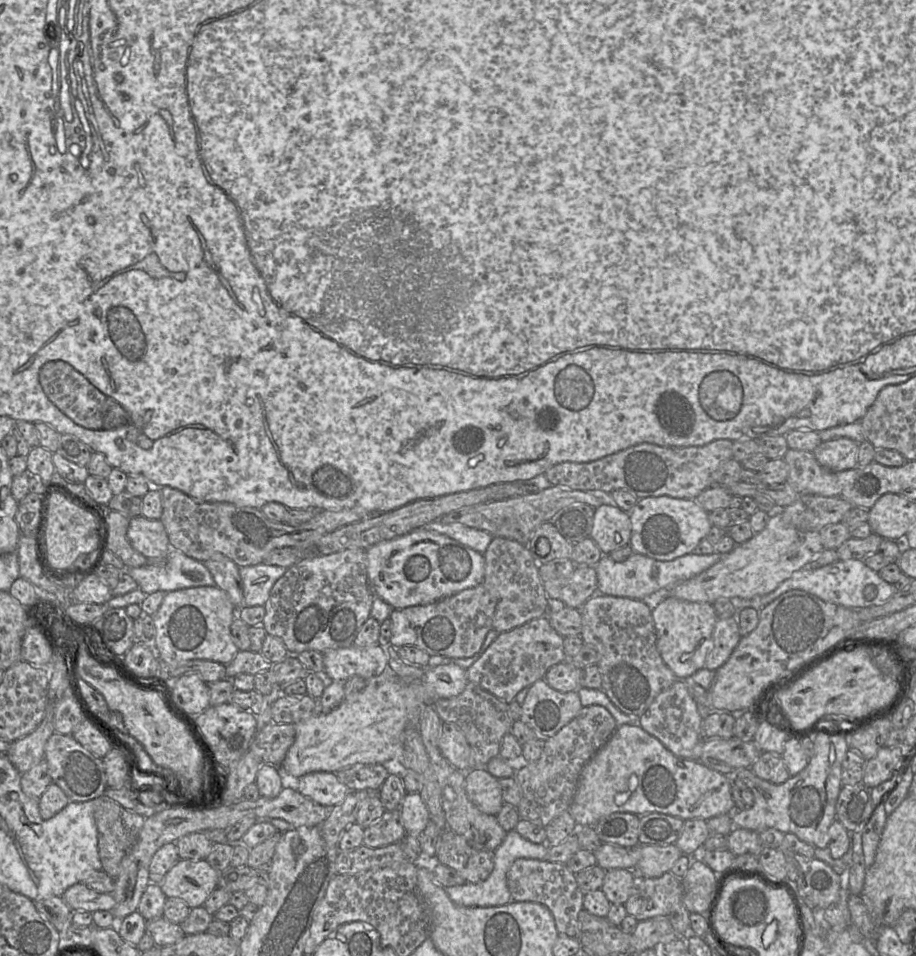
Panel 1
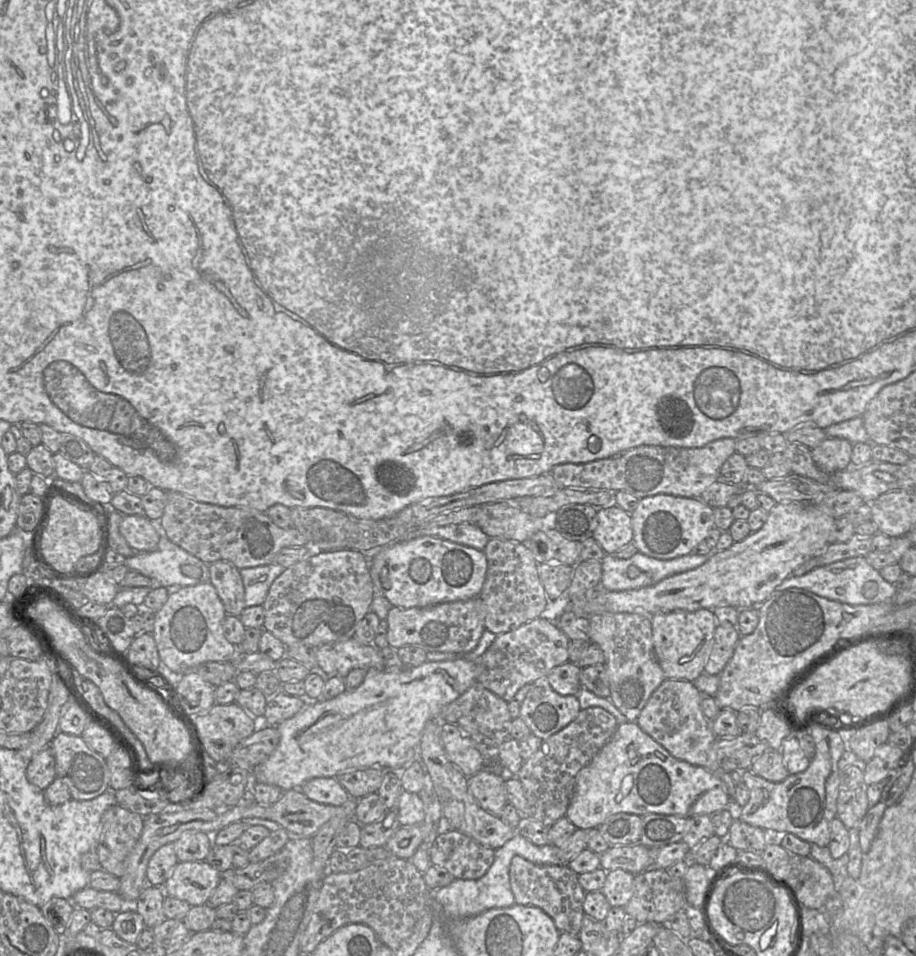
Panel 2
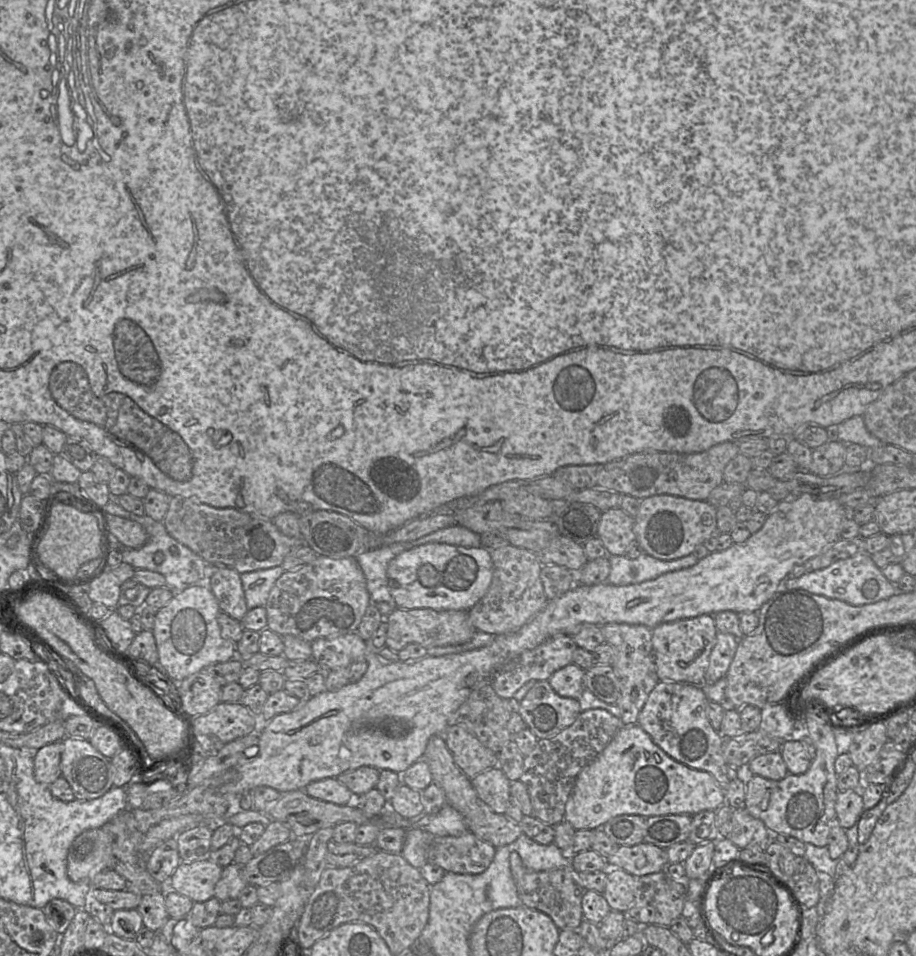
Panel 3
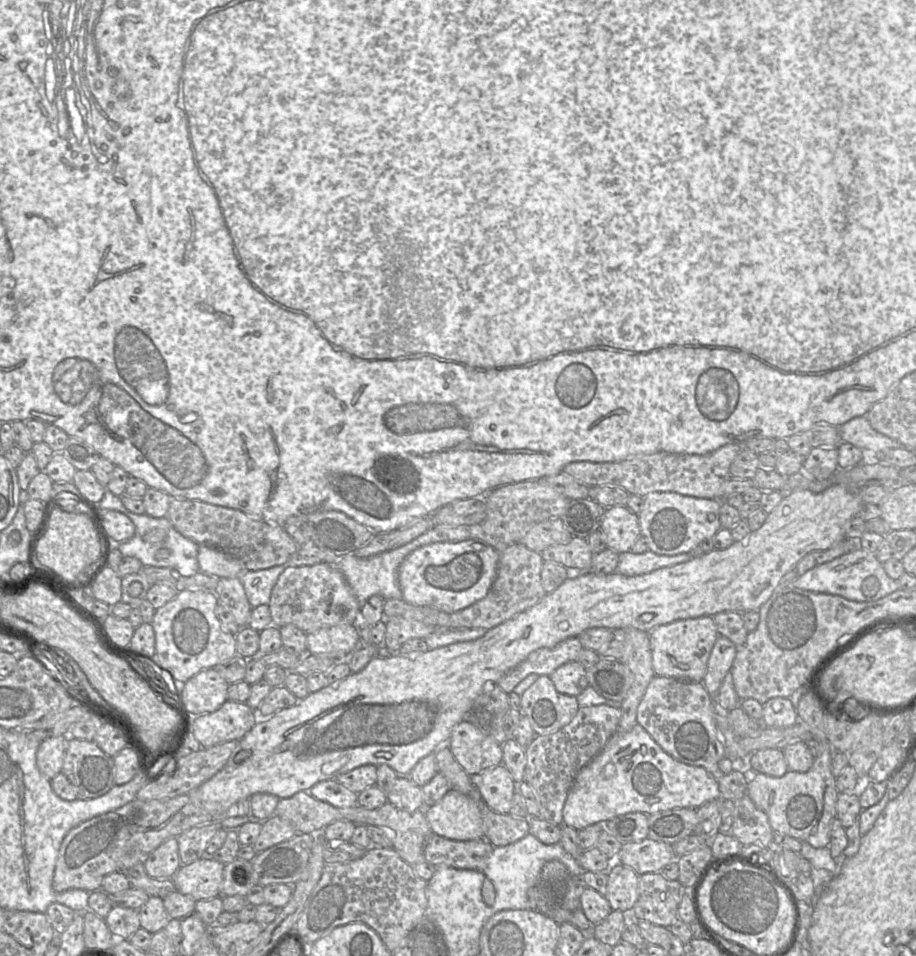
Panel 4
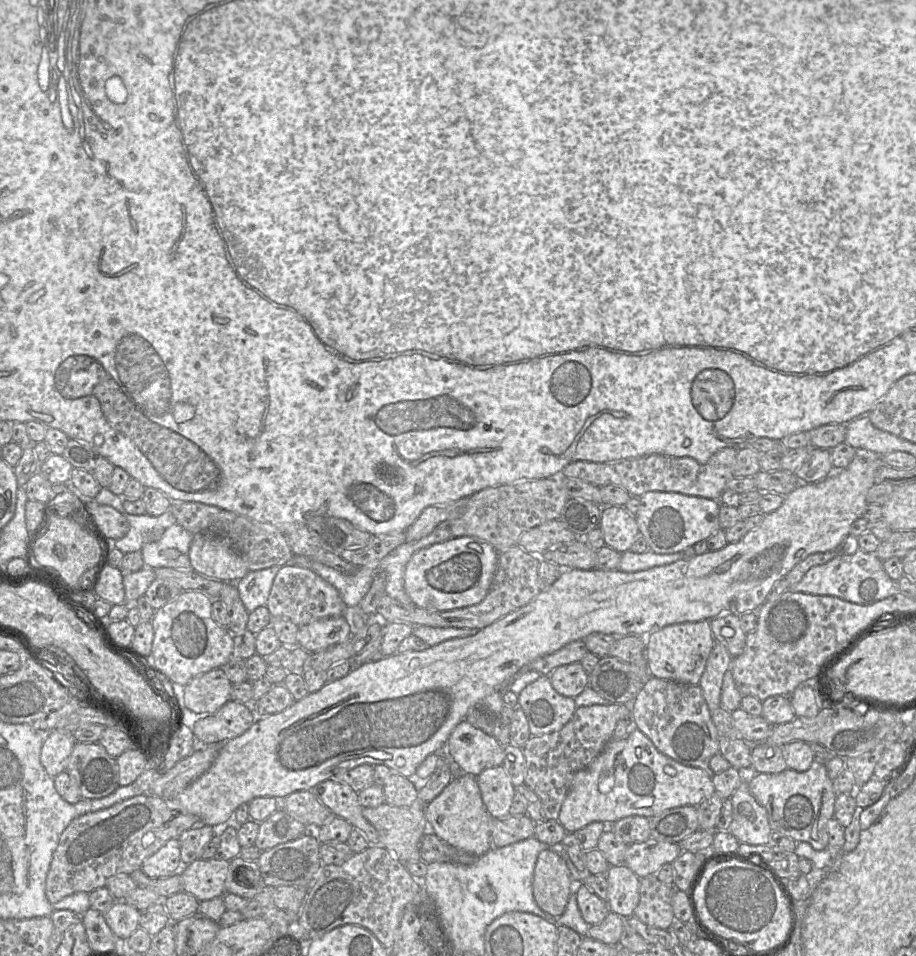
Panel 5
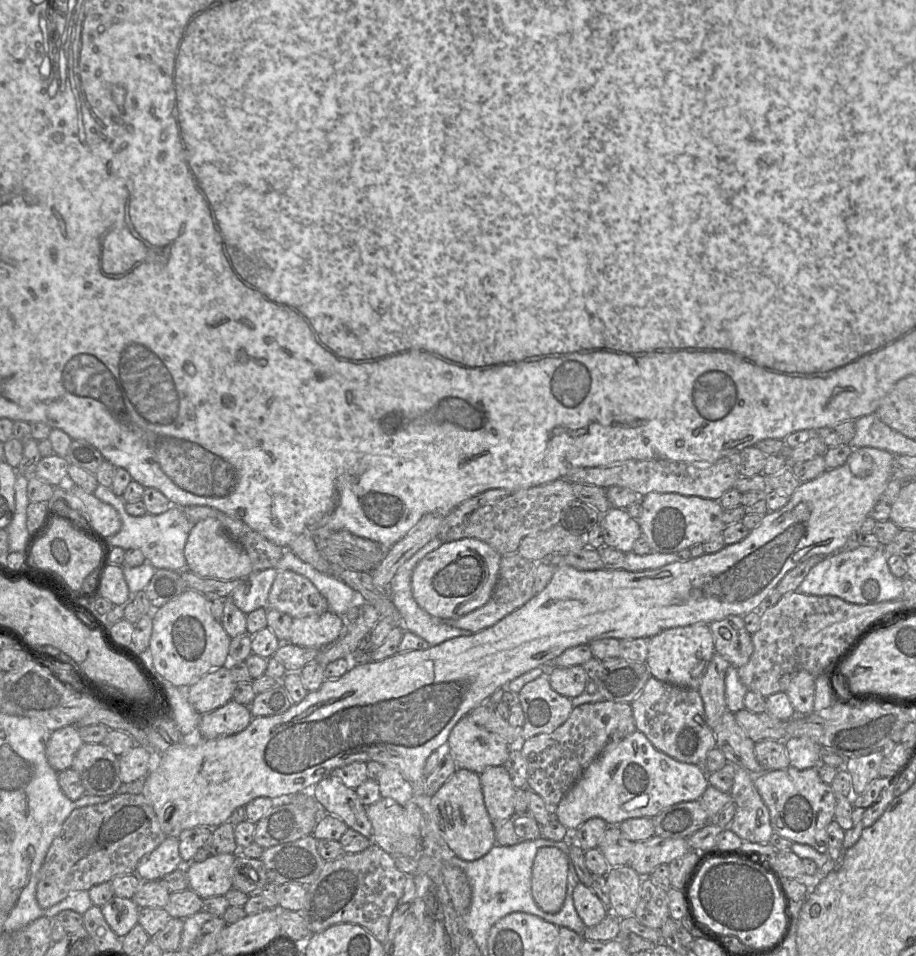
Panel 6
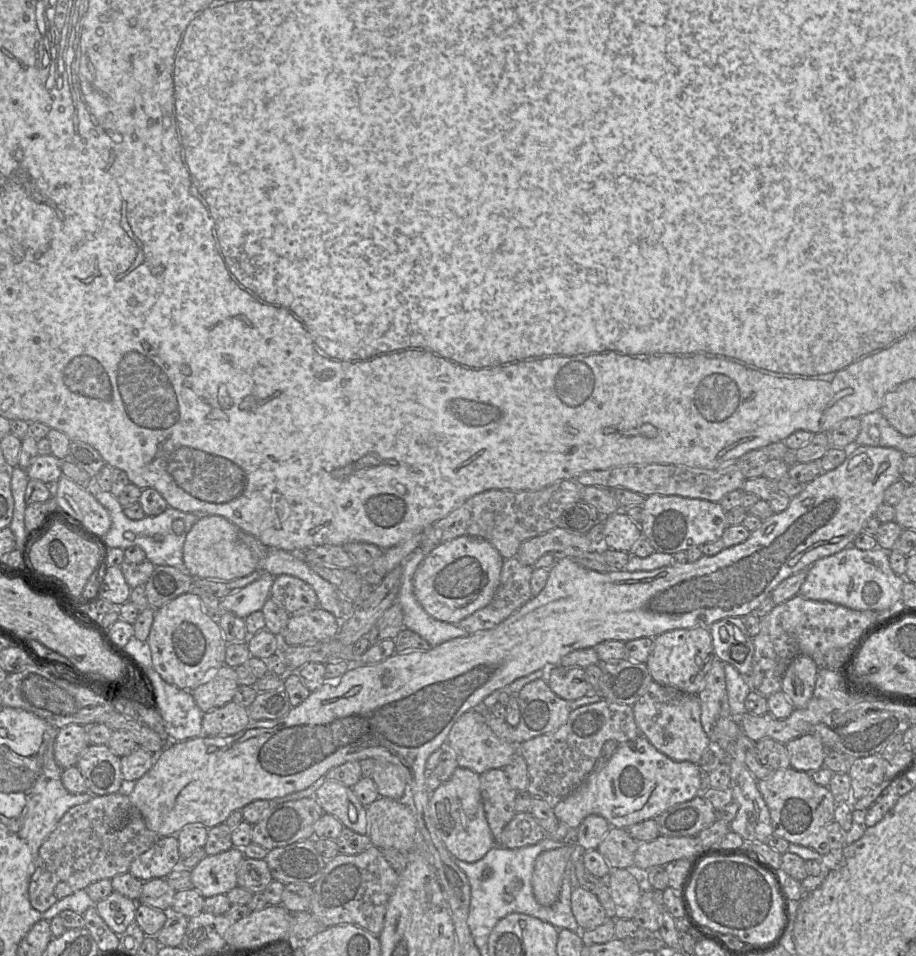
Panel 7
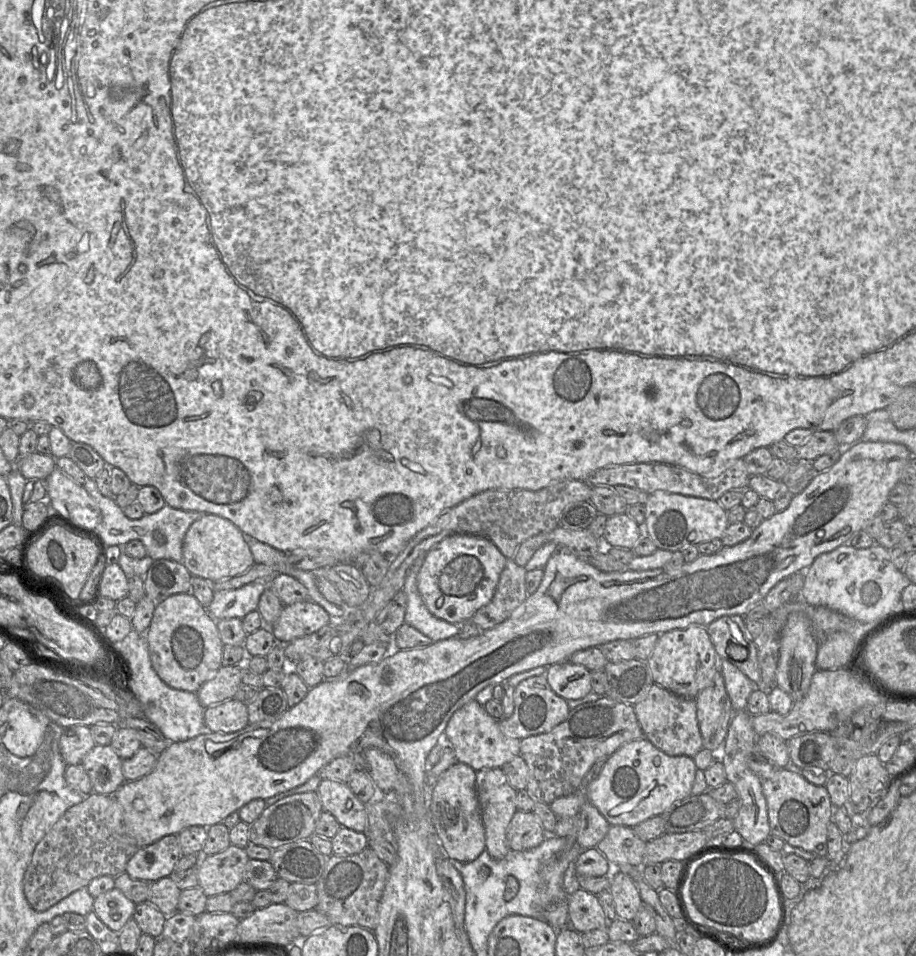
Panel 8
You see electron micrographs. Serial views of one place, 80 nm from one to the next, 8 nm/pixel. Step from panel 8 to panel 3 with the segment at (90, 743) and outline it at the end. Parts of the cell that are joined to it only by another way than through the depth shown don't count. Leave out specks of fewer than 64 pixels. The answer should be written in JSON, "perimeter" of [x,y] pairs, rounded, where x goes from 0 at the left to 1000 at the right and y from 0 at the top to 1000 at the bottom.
{"perimeter":[[[62,775],[43,782],[37,793],[37,813],[43,819],[55,821],[68,813],[66,797],[69,775]]]}

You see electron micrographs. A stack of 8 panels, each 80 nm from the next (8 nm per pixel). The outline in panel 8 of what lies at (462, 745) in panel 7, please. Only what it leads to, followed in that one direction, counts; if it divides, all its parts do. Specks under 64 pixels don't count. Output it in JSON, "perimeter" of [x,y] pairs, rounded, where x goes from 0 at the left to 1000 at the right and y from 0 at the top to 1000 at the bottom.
{"perimeter":[[[519,732],[496,745],[486,762],[486,768],[495,779],[500,797],[512,800],[519,806],[548,803],[568,790],[569,774],[550,769],[544,759],[544,753],[537,751]]]}

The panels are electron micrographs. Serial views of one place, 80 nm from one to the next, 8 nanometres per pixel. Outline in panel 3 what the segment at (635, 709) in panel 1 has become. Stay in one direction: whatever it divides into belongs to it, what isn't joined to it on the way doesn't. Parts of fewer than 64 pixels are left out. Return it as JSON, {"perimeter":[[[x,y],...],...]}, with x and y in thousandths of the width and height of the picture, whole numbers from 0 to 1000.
{"perimeter":[[[664,652],[655,655],[660,672],[670,679],[669,701],[677,711],[677,729],[672,734],[678,744],[678,758],[695,757],[698,746],[717,714],[717,698],[714,694],[712,658],[702,654]]]}

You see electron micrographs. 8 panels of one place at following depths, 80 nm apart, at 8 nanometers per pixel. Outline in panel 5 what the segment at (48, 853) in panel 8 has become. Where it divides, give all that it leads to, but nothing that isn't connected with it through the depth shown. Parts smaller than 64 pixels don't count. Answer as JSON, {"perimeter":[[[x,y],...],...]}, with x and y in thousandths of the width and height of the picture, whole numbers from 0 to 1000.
{"perimeter":[[[163,829],[88,853],[80,857],[66,874],[51,913],[49,936],[60,946],[83,933],[98,934],[116,928],[120,917],[142,915],[186,878],[218,862],[216,854],[195,847],[189,836]]]}

